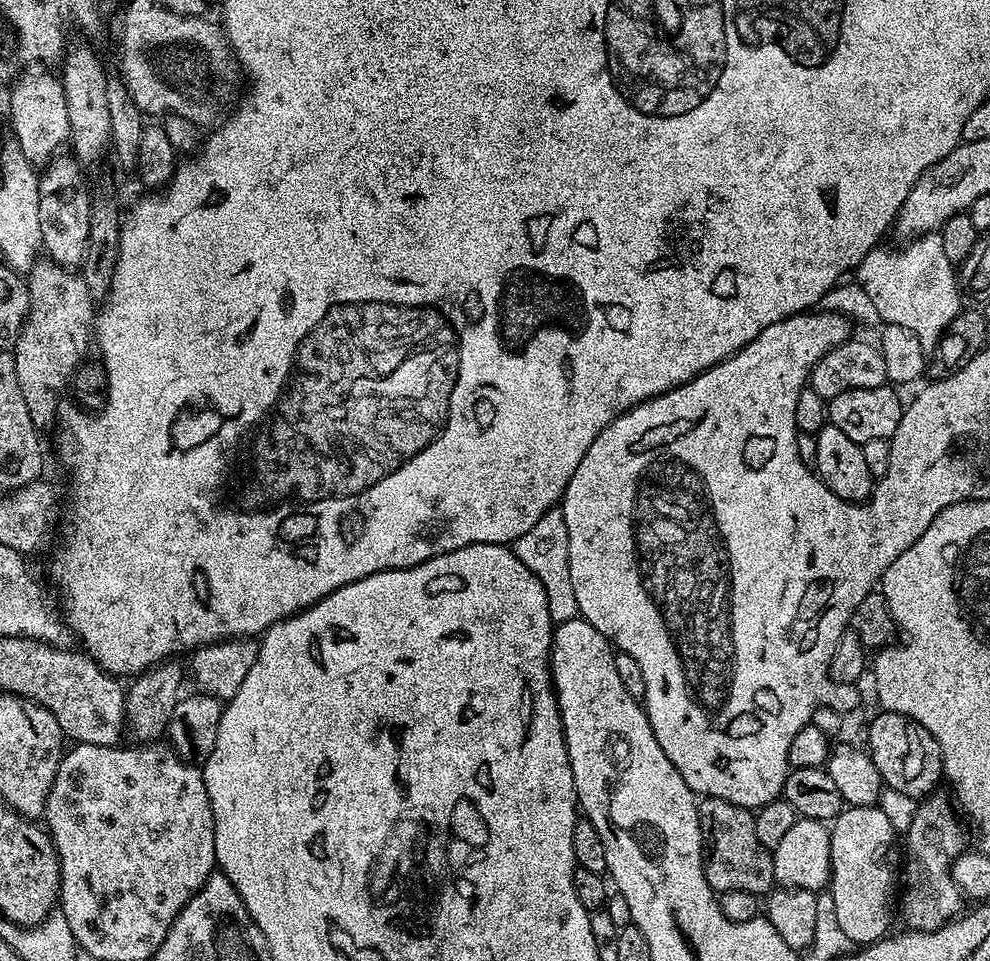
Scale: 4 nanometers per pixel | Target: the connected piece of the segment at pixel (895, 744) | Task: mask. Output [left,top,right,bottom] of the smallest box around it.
[867,711,944,798]

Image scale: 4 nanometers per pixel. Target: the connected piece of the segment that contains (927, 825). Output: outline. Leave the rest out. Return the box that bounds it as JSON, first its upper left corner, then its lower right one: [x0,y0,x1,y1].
[898,795,965,932]

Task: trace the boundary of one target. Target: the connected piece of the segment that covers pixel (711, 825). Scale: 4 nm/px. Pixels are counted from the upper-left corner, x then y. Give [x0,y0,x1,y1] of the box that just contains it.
[698,796,774,897]

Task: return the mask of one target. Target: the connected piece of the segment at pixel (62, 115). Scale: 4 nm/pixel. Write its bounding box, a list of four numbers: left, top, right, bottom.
[8,70,70,166]

